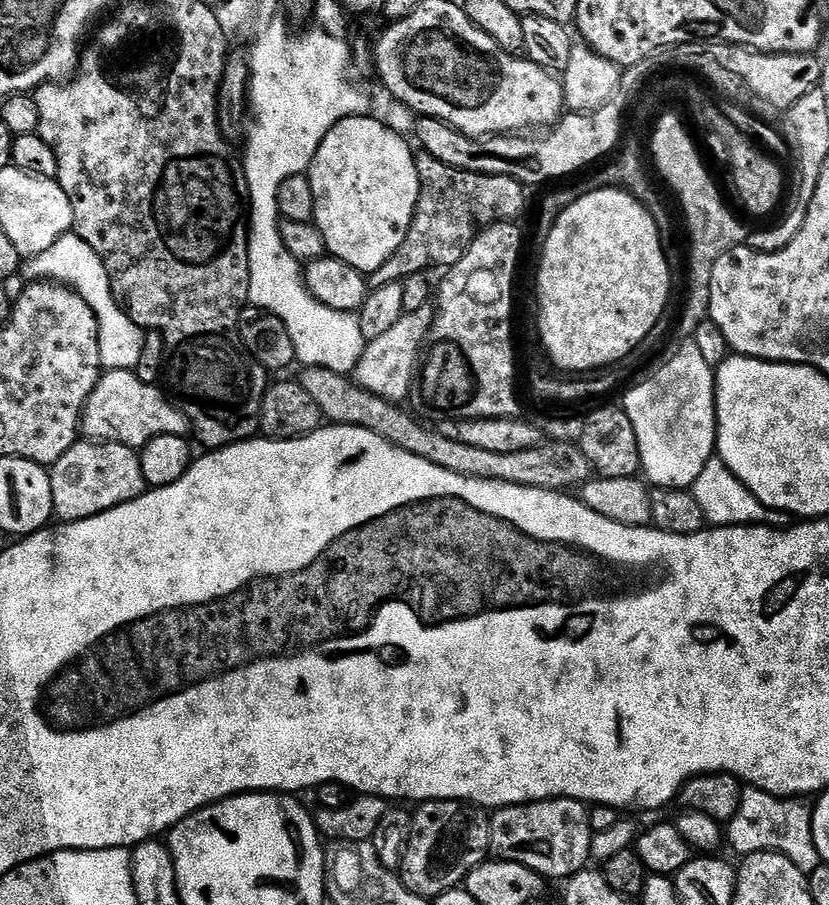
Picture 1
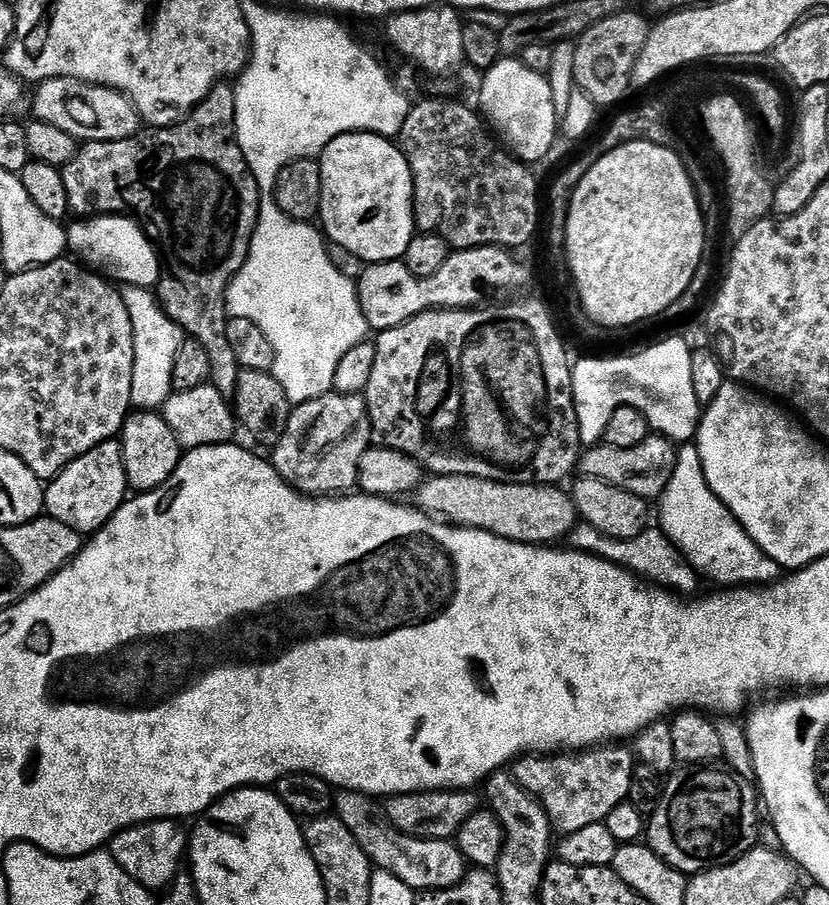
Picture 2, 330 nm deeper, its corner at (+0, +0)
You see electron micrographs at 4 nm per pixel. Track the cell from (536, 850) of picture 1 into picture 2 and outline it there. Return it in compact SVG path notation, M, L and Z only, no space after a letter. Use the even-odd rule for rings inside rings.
M609 742L579 752L525 754L510 765L512 777L546 810L557 833L567 834L585 826L603 824L614 806L625 803L632 792L632 771L638 768L631 747Z

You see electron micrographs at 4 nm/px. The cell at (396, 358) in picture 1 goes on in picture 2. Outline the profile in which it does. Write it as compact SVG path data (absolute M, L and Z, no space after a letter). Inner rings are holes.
M333 390L305 404L297 404L289 411L286 430L271 449L270 463L289 486L306 496L339 496L351 493L357 487L358 462L372 443L372 420L363 395L351 396Z

